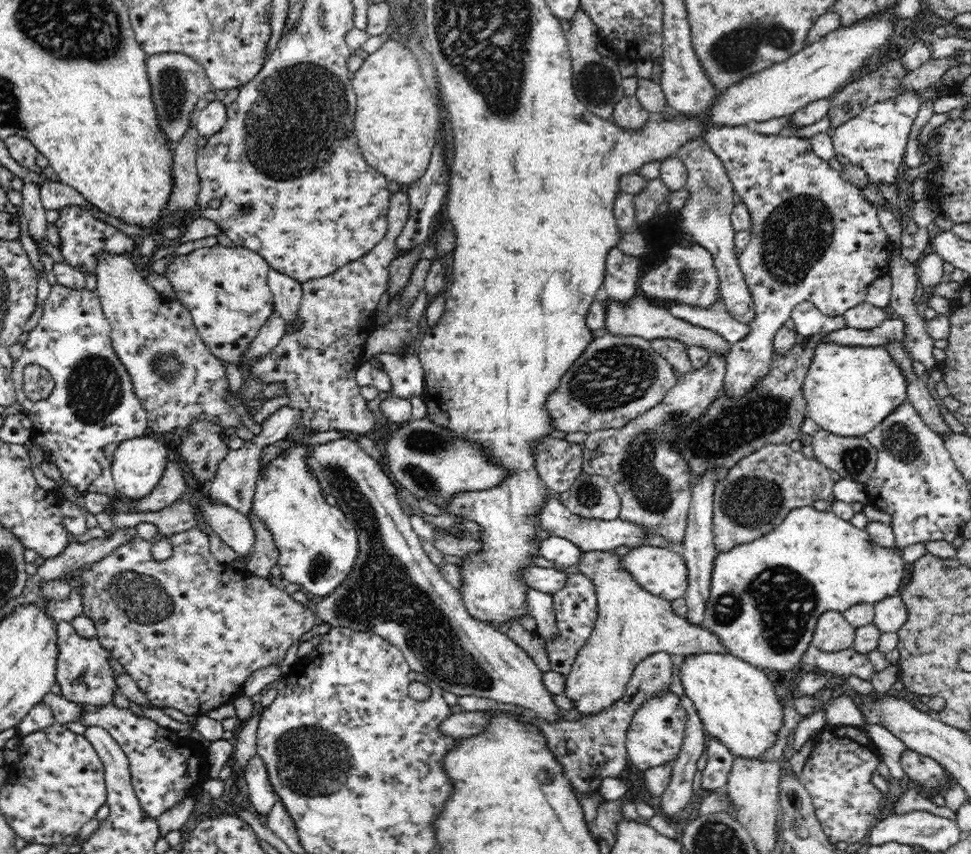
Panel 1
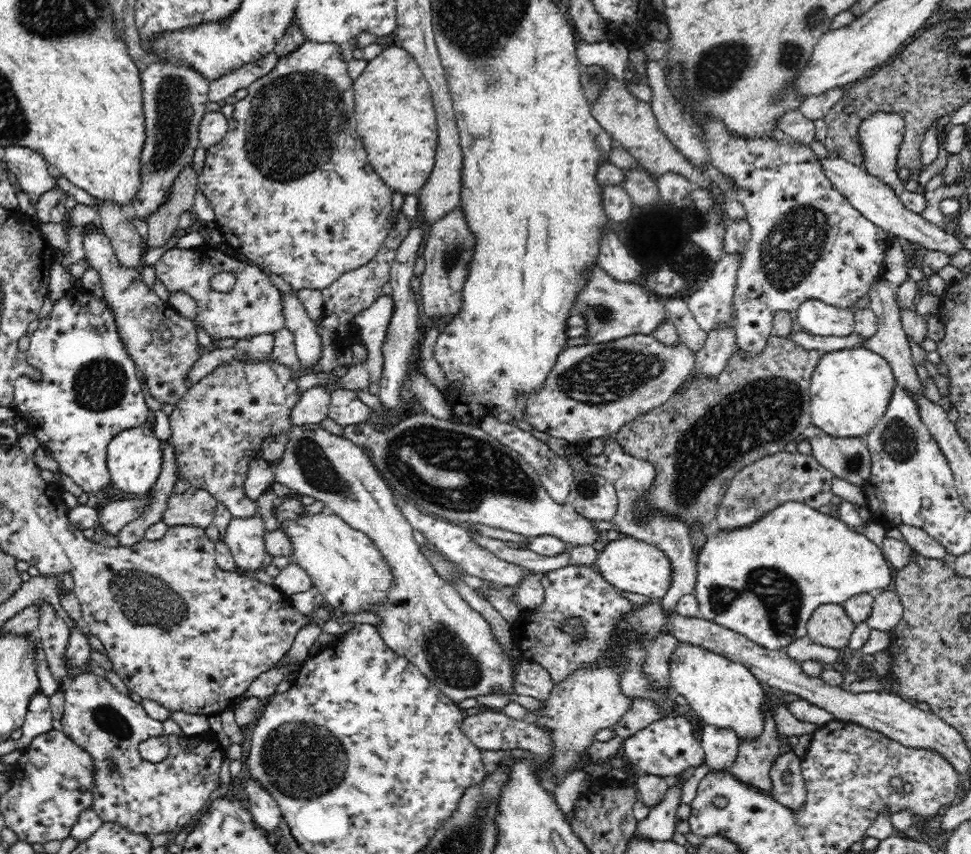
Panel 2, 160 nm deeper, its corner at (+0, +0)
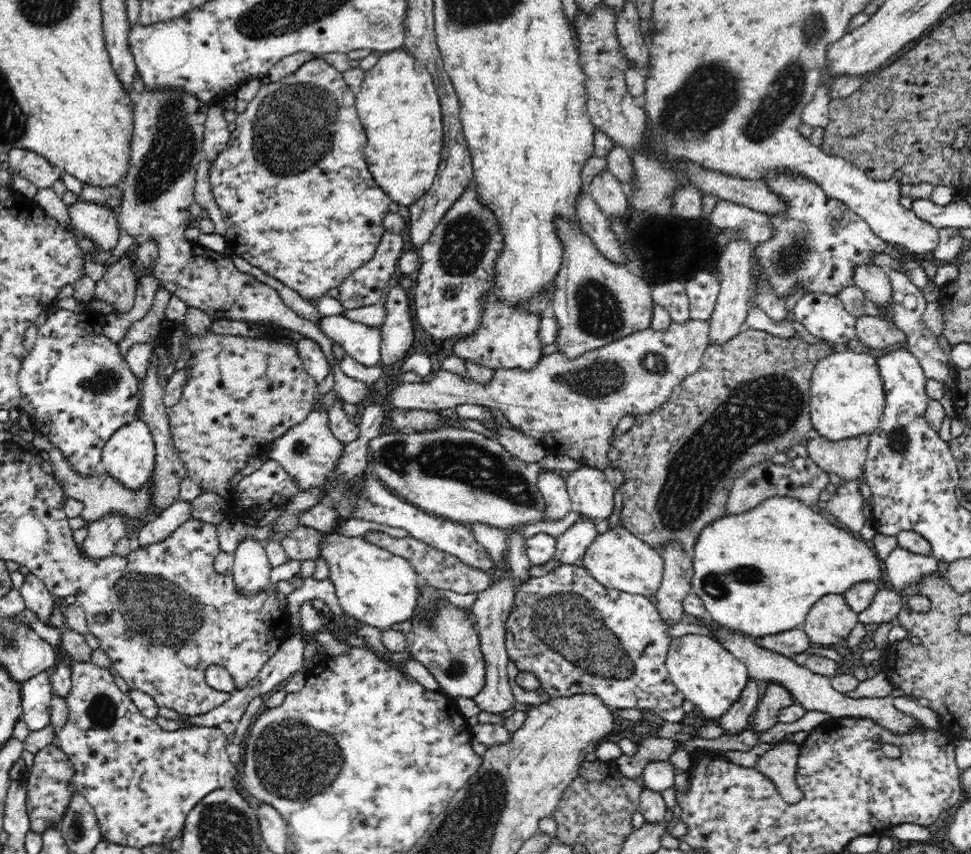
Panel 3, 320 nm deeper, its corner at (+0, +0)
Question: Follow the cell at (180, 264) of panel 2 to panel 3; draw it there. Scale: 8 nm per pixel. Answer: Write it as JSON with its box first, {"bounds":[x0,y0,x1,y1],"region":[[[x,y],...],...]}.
{"bounds":[116,91,366,406],"region":[[[144,91],[138,104],[135,104],[134,128],[131,138],[130,158],[126,176],[116,184],[122,191],[122,196],[117,212],[119,234],[132,236],[134,246],[144,244],[146,241],[154,241],[158,245],[160,264],[156,264],[153,274],[160,281],[162,287],[181,298],[188,306],[199,308],[209,314],[211,318],[224,318],[226,320],[245,320],[255,325],[279,324],[283,330],[293,330],[302,336],[312,339],[320,346],[334,379],[333,389],[352,405],[359,406],[358,402],[366,394],[366,385],[363,381],[356,380],[344,374],[340,367],[340,361],[333,353],[333,342],[326,337],[311,320],[301,318],[294,310],[282,303],[276,290],[258,281],[254,276],[240,271],[235,265],[231,255],[218,254],[202,247],[198,242],[185,237],[185,230],[190,228],[190,205],[195,200],[194,187],[195,176],[200,161],[205,158],[203,140],[207,112],[210,106],[200,103],[194,95],[188,95],[186,91]]]}

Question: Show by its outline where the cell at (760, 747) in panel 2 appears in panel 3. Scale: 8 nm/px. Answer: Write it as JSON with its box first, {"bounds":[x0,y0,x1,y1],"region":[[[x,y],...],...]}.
{"bounds":[753,682,795,730],"region":[[[779,682],[763,684],[766,691],[764,698],[759,701],[755,710],[753,730],[766,730],[778,723],[778,712],[795,704],[795,699],[790,691],[786,690]]]}

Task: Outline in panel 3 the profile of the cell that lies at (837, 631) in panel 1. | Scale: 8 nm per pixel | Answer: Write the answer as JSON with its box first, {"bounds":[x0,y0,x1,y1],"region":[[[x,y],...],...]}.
{"bounds":[800,594,858,647],"region":[[[826,594],[814,602],[800,628],[812,643],[833,647],[858,623],[858,613],[848,606],[843,594]]]}

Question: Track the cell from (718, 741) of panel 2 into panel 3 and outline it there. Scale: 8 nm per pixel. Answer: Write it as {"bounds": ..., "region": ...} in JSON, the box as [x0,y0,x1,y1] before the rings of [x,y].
{"bounds":[718,676,760,735],"region":[[[749,676],[746,686],[740,694],[740,699],[718,718],[719,726],[728,730],[732,735],[746,728],[748,718],[758,707],[760,699],[760,682]]]}

